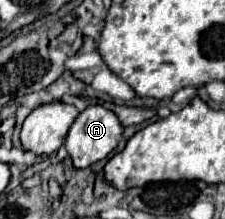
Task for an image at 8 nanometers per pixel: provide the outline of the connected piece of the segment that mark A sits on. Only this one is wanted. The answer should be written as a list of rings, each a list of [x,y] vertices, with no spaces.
[[[88,106],[78,114],[66,136],[66,150],[76,168],[86,168],[104,160],[122,136],[122,124],[112,110],[104,106]]]

